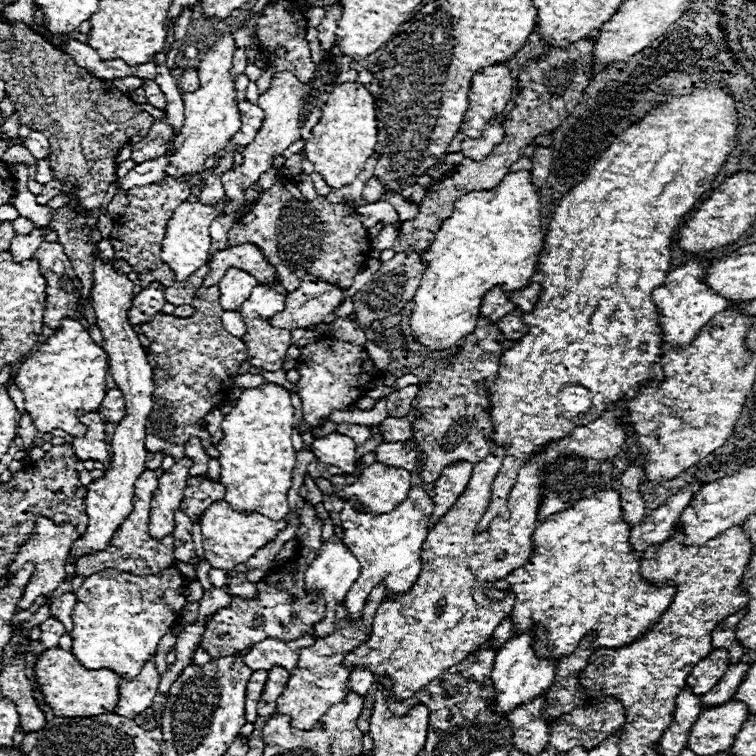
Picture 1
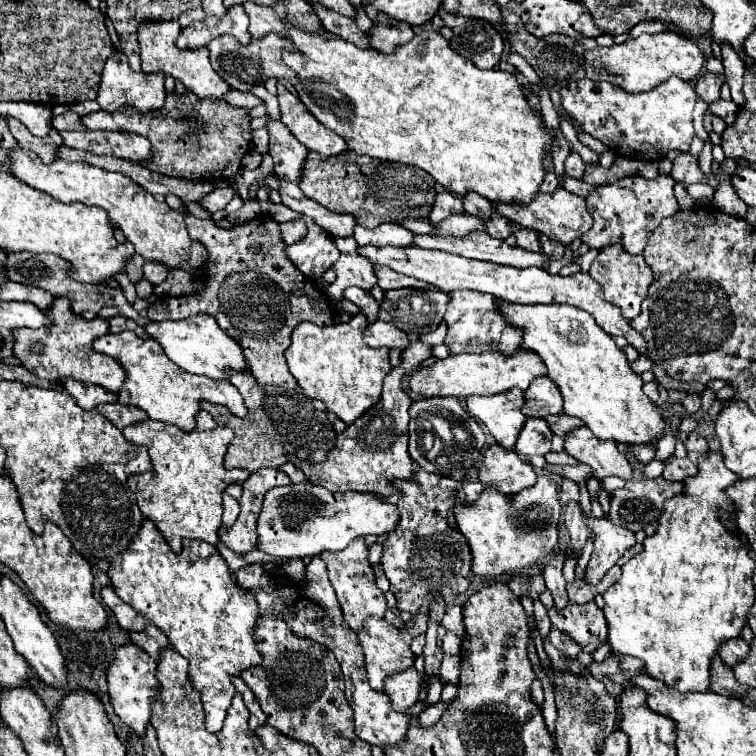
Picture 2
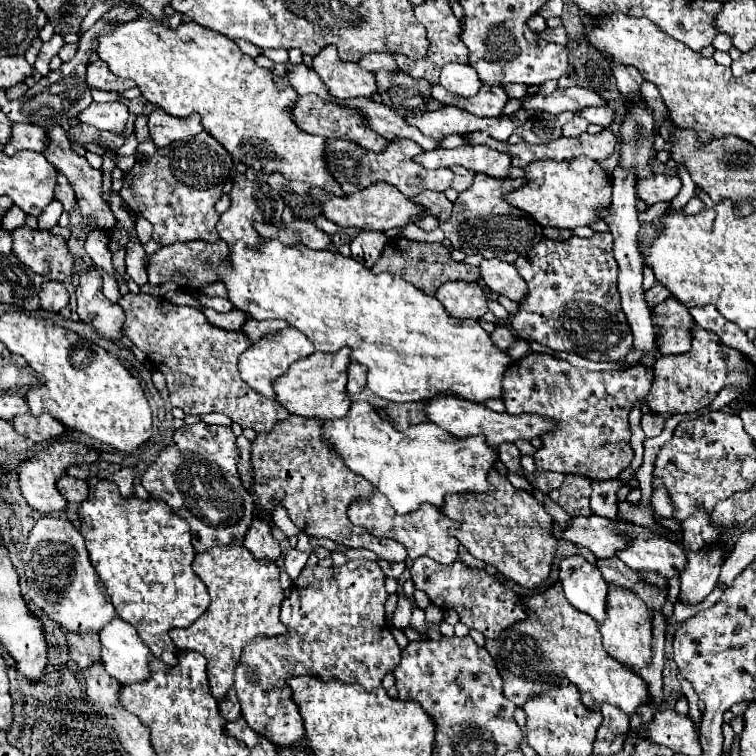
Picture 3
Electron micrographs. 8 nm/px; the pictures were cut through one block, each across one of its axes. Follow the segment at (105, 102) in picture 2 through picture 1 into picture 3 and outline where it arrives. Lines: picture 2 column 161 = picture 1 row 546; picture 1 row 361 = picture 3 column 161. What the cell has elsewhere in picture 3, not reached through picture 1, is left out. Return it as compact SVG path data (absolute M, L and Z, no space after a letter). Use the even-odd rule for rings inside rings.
M156 108L148 116L148 128L150 128L150 136L156 144L156 148L168 146L174 140L182 140L182 138L194 136L204 130L198 114L192 114L186 118L176 118L176 116L162 112L160 108Z

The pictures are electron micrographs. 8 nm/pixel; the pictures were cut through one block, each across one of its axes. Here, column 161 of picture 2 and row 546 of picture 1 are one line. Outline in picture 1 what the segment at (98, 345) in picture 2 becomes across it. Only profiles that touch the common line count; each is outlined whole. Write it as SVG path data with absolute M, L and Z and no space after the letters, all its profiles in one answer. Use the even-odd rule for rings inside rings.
M414 486L408 492L408 498L388 514L360 514L354 510L352 502L344 504L342 516L340 516L342 530L344 530L342 542L360 562L360 576L344 600L344 608L348 612L350 624L362 618L364 604L372 588L378 586L380 582L386 584L386 598L390 600L406 594L414 586L422 568L420 552L422 552L422 542L428 534L428 518L432 510L434 510L434 502L424 492L422 486Z

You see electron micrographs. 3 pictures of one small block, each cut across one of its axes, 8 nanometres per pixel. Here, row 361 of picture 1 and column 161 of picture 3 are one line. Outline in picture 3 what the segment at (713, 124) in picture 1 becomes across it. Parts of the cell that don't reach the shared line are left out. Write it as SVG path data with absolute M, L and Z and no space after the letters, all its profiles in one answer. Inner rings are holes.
M92 478L88 482L96 484L90 488L88 498L80 504L78 518L82 524L80 532L84 534L92 566L104 582L106 592L116 608L116 614L138 630L138 636L158 660L162 660L168 666L174 666L178 654L170 638L170 630L174 626L190 626L208 610L210 604L208 588L192 570L192 560L196 554L192 548L190 526L184 518L178 518L178 514L174 514L170 506L166 506L166 502L162 500L126 500L120 496L120 490L110 480L98 482L98 478Z

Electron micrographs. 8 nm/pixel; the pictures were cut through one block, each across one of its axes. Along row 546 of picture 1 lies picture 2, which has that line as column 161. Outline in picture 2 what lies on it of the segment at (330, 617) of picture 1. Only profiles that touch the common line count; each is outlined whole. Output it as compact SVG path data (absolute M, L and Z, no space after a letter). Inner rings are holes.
M200 314L194 318L184 318L184 320L162 320L162 322L148 322L144 326L144 330L148 332L150 338L158 340L158 344L162 346L162 350L166 352L166 356L182 366L184 370L192 372L192 374L204 374L208 378L214 380L226 380L226 368L234 368L234 370L244 370L246 362L242 356L242 348L240 344L226 336L216 320L208 314Z

